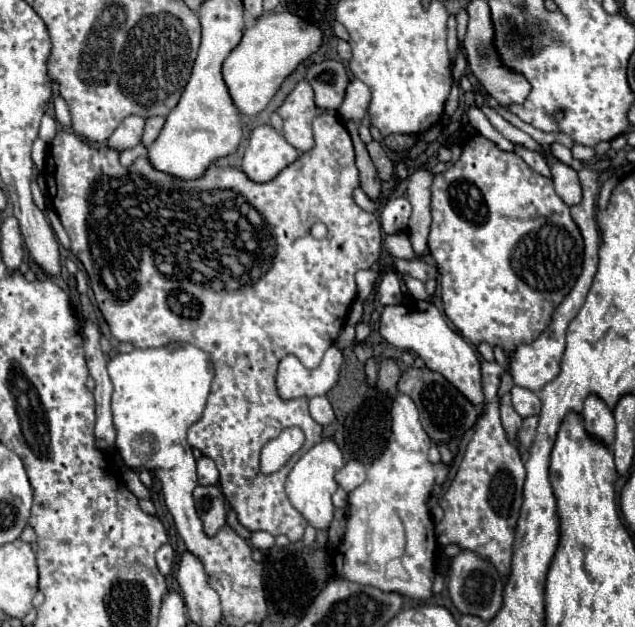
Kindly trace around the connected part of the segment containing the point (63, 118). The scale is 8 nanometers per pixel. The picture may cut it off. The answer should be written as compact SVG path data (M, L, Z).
M60 96L54 100L54 114L56 114L56 120L62 128L70 128L70 110Z

